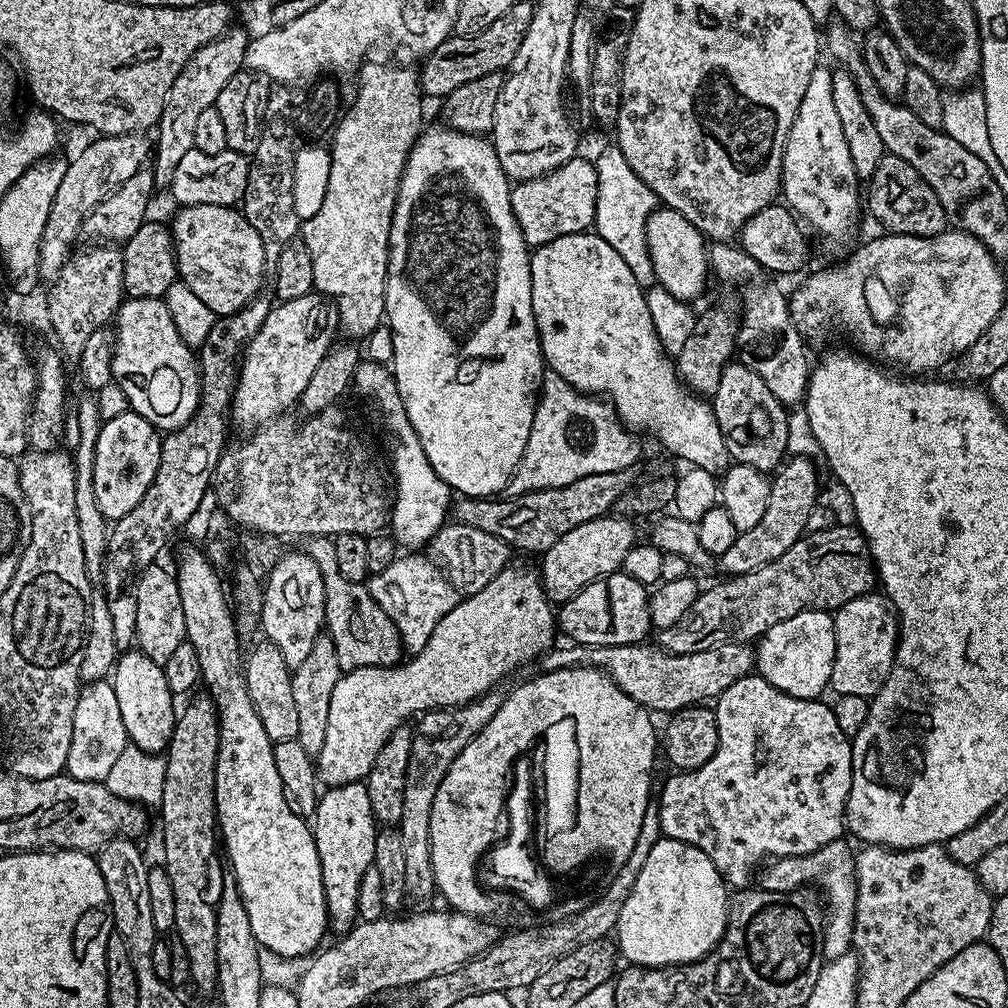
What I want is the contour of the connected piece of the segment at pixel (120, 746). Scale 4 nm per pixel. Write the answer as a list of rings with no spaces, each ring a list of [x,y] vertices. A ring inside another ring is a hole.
[[[107,679],[85,683],[74,706],[74,730],[70,734],[70,752],[66,754],[67,775],[76,780],[104,781],[114,767],[118,754],[122,754],[129,743],[112,683]]]

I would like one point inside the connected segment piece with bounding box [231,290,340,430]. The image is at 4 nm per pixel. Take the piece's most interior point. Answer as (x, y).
(279, 361)

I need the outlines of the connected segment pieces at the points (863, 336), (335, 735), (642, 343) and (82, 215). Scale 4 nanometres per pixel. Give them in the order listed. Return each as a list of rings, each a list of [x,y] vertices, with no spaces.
[[[945,230],[936,236],[894,236],[891,234],[880,234],[877,240],[868,240],[861,248],[855,248],[851,249],[853,252],[845,264],[836,264],[833,268],[824,268],[821,272],[816,272],[813,276],[806,277],[793,292],[790,292],[788,296],[788,313],[791,314],[794,326],[800,332],[800,335],[804,337],[805,341],[813,342],[812,340],[820,340],[827,332],[832,332],[835,328],[841,328],[842,331],[849,332],[852,335],[853,342],[857,344],[855,347],[861,353],[876,358],[876,355],[880,352],[881,358],[879,357],[879,359],[885,365],[897,364],[900,367],[897,369],[903,370],[908,374],[928,374],[931,373],[928,372],[931,368],[942,367],[948,359],[951,361],[953,357],[958,358],[967,348],[974,346],[974,342],[978,342],[978,338],[982,338],[982,334],[990,326],[990,322],[994,322],[994,318],[998,318],[1002,306],[1006,303],[1004,276],[1000,273],[999,266],[996,265],[999,264],[997,257],[992,256],[990,250],[986,246],[982,246],[982,242],[978,238],[974,238],[965,232]]]
[[[509,563],[502,574],[498,574],[494,582],[482,586],[478,594],[463,597],[457,602],[454,610],[450,610],[450,614],[446,614],[446,618],[434,626],[430,642],[426,642],[426,646],[411,657],[409,664],[401,662],[391,668],[359,668],[341,675],[338,686],[334,686],[334,695],[330,697],[326,742],[322,742],[322,750],[315,757],[321,785],[337,788],[363,781],[370,774],[378,750],[382,750],[392,731],[408,722],[408,719],[411,721],[417,714],[434,708],[457,708],[476,700],[504,682],[500,680],[506,679],[519,664],[539,661],[553,647],[552,635],[557,635],[558,624],[554,619],[553,605],[544,593],[539,567],[535,563],[516,563]]]
[[[589,230],[563,236],[562,238],[554,238],[554,242],[546,242],[542,247],[535,249],[531,253],[530,259],[532,262],[532,313],[536,319],[536,329],[540,335],[540,351],[544,357],[545,365],[562,378],[566,378],[566,382],[570,382],[570,386],[574,386],[579,392],[607,398],[612,407],[621,414],[632,412],[633,425],[631,424],[631,427],[637,433],[649,432],[650,435],[657,436],[660,439],[661,446],[666,451],[673,452],[678,459],[685,460],[683,462],[685,465],[701,468],[713,474],[723,473],[730,463],[730,457],[712,405],[707,399],[697,396],[696,393],[690,392],[684,387],[680,376],[676,373],[673,357],[665,352],[660,344],[658,334],[654,330],[654,322],[650,318],[645,289],[640,288],[637,279],[634,278],[633,271],[626,266],[621,255],[614,250],[614,247],[610,246],[610,243],[604,242],[600,236],[596,235],[595,231]]]
[[[131,132],[121,136],[100,136],[68,160],[68,169],[66,174],[62,174],[58,194],[54,194],[54,206],[50,206],[50,218],[46,218],[46,230],[42,232],[40,274],[45,281],[51,282],[60,275],[62,266],[74,251],[76,235],[81,235],[88,215],[111,192],[120,188],[126,178],[138,174],[138,170],[149,163],[153,152],[153,141],[147,135]]]

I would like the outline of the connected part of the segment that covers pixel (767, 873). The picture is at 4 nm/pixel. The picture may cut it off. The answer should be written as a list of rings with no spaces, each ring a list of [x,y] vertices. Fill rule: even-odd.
[[[841,838],[828,842],[826,846],[806,855],[777,857],[767,863],[756,878],[760,890],[765,892],[799,891],[808,886],[804,884],[814,884],[822,892],[826,898],[826,911],[821,957],[825,961],[847,955],[852,948],[857,900],[856,859],[853,848],[846,841],[847,839]]]

